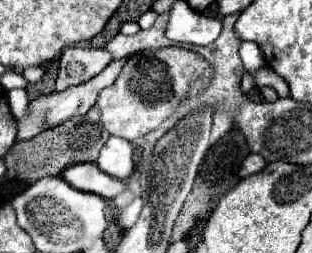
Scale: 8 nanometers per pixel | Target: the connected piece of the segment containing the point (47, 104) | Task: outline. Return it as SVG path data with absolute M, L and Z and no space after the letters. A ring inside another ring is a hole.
M127 58L111 62L103 72L99 72L95 78L91 78L91 80L79 84L79 86L71 86L71 88L67 88L67 90L63 90L63 92L51 92L51 94L47 94L47 96L39 96L39 98L31 100L29 110L27 110L27 116L25 116L23 120L17 120L17 140L19 140L19 142L21 142L21 140L29 140L29 138L41 134L43 130L55 128L55 126L59 126L59 124L65 122L65 120L71 120L71 118L75 118L75 116L85 114L85 112L97 102L99 92L101 92L103 88L111 86L111 84L117 80L117 76L119 76L125 60L127 60Z

